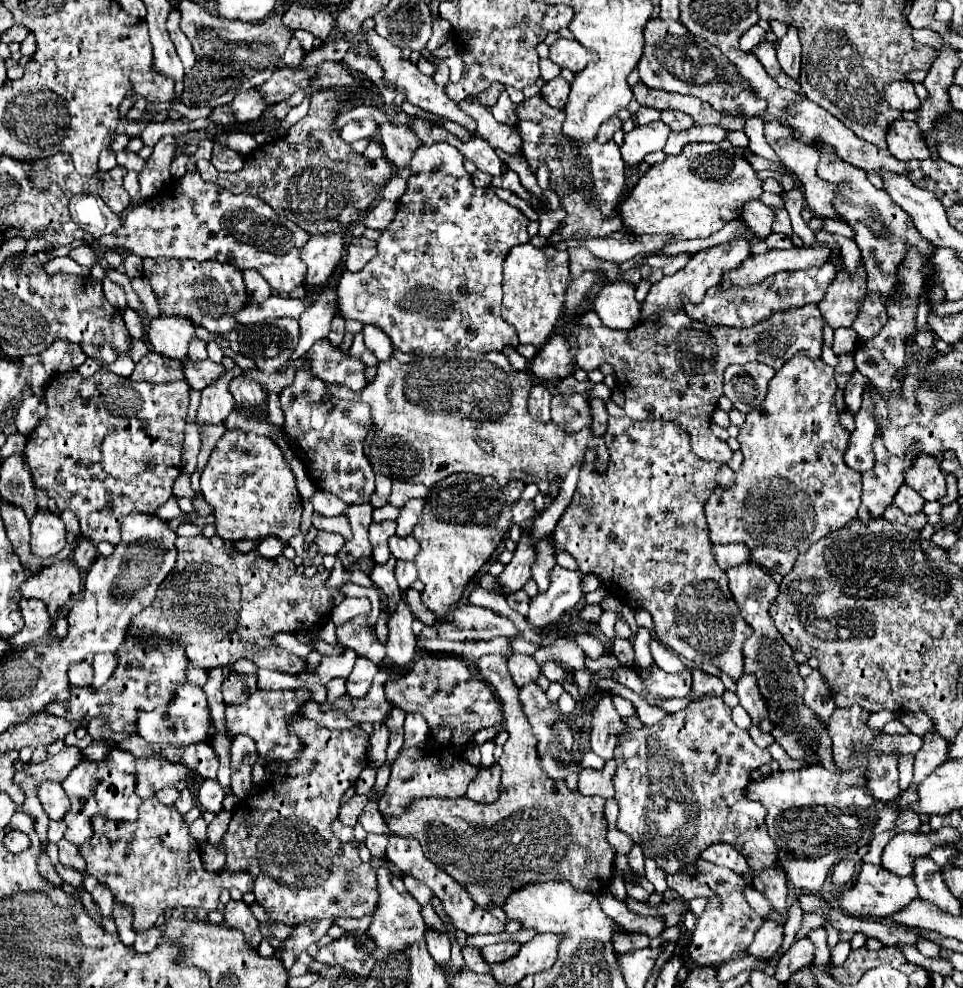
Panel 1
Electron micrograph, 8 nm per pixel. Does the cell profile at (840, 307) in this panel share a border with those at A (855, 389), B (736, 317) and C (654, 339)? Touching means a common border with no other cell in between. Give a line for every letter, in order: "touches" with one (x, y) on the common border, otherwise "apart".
A: apart
B: touches (828, 286)
C: touches (821, 313)

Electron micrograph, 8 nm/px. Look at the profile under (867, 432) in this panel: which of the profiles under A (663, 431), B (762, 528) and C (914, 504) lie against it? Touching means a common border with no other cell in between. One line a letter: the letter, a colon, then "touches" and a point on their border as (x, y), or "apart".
A: apart
B: touches (844, 460)
C: apart

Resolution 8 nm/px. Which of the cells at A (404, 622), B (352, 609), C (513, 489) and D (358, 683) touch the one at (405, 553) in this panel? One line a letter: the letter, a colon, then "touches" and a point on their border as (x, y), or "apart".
A: apart
B: apart
C: touches (419, 546)
D: apart

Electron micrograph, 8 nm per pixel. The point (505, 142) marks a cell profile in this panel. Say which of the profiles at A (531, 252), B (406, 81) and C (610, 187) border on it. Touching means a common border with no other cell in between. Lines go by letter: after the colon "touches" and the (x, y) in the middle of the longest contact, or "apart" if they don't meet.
A: apart
B: touches (468, 115)
C: touches (520, 137)

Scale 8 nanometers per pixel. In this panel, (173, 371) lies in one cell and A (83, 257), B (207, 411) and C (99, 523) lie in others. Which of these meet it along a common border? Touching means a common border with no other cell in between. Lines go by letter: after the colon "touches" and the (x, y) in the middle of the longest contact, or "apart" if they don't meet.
A: apart
B: apart
C: touches (154, 383)

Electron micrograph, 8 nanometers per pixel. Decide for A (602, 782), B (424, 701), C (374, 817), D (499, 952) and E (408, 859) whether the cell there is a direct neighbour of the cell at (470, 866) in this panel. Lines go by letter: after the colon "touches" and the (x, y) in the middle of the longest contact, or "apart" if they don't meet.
A: touches (591, 795)
B: touches (422, 796)
C: touches (386, 824)
D: apart
E: touches (441, 868)

